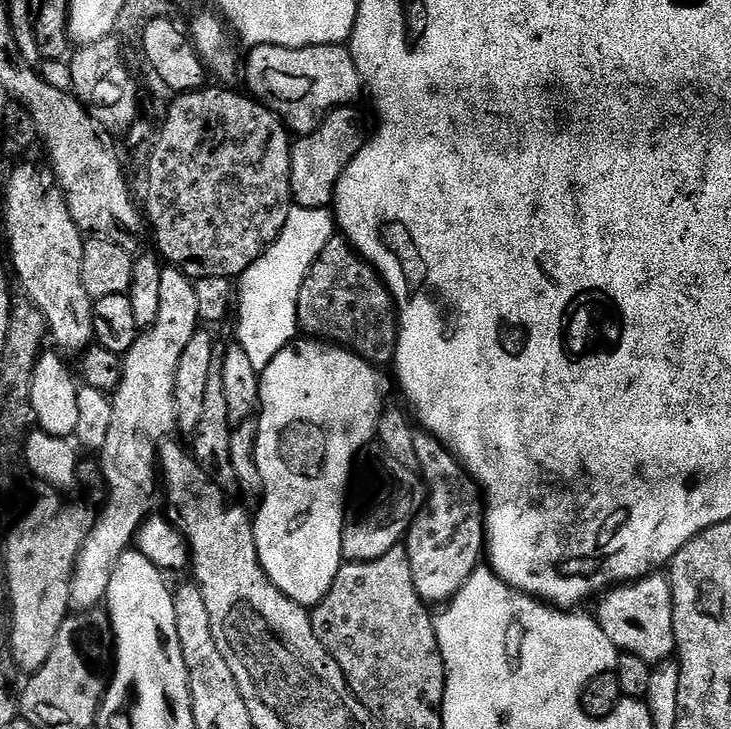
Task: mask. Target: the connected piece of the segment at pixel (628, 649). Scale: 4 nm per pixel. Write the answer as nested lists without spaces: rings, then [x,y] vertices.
[[[664,574],[641,576],[627,584],[613,586],[599,597],[594,618],[606,630],[606,638],[621,653],[642,658],[653,666],[663,664],[676,651],[672,581]]]

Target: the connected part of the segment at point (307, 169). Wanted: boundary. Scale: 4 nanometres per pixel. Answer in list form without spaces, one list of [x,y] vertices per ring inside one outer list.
[[[341,106],[333,108],[327,116],[321,120],[320,125],[309,134],[301,136],[293,143],[292,161],[290,162],[290,186],[295,207],[298,208],[328,208],[333,203],[336,187],[350,162],[364,148],[366,132],[364,136],[364,120],[356,106]]]

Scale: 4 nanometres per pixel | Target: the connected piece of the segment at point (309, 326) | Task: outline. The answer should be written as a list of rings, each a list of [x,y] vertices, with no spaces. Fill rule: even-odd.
[[[333,235],[330,242],[318,254],[318,258],[310,266],[306,278],[302,282],[302,290],[298,294],[299,331],[305,337],[323,340],[347,348],[354,355],[362,357],[369,364],[391,365],[396,359],[396,343],[398,342],[398,313],[396,303],[388,293],[384,280],[376,273],[376,269],[344,239],[343,235]]]

